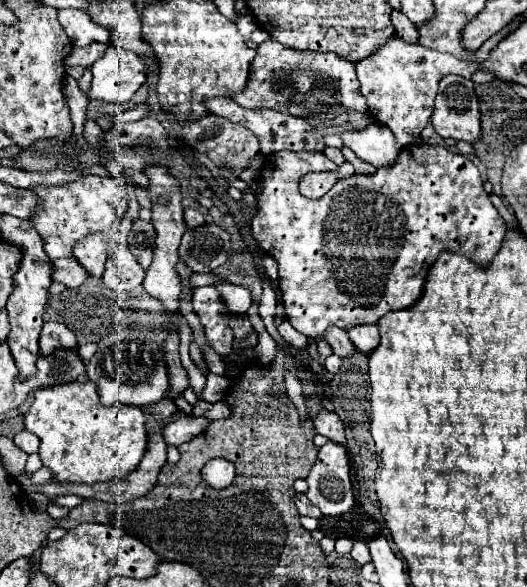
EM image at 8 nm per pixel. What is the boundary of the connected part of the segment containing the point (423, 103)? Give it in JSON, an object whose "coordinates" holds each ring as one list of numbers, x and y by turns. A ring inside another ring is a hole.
{"coordinates":[[399,34,391,36,381,50,356,64,356,76,361,84,359,92,367,100,367,110,371,112,371,116,383,116,381,122,389,126,395,140,403,146,413,144,429,122,437,82,445,74,459,74,463,78,471,78,475,70,475,62,461,62,451,54,441,54,437,50,407,42]]}

